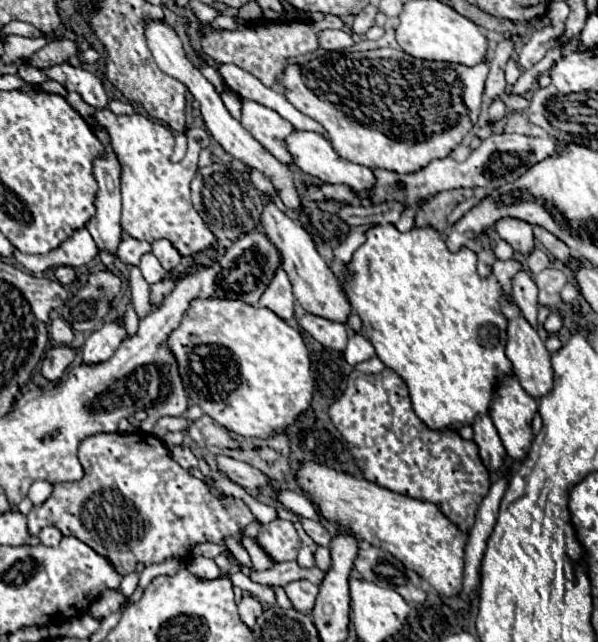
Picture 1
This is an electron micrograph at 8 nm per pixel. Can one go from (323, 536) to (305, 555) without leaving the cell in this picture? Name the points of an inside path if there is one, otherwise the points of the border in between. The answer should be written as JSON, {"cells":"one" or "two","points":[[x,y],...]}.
{"cells":"two","points":[[299,520],[308,537],[317,546]]}

